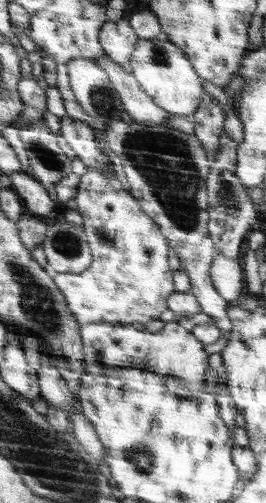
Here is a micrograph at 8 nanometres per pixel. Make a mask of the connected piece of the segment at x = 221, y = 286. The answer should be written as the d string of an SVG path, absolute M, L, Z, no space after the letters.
M216 254L210 265L210 277L217 293L230 302L248 293L242 262L239 259Z

